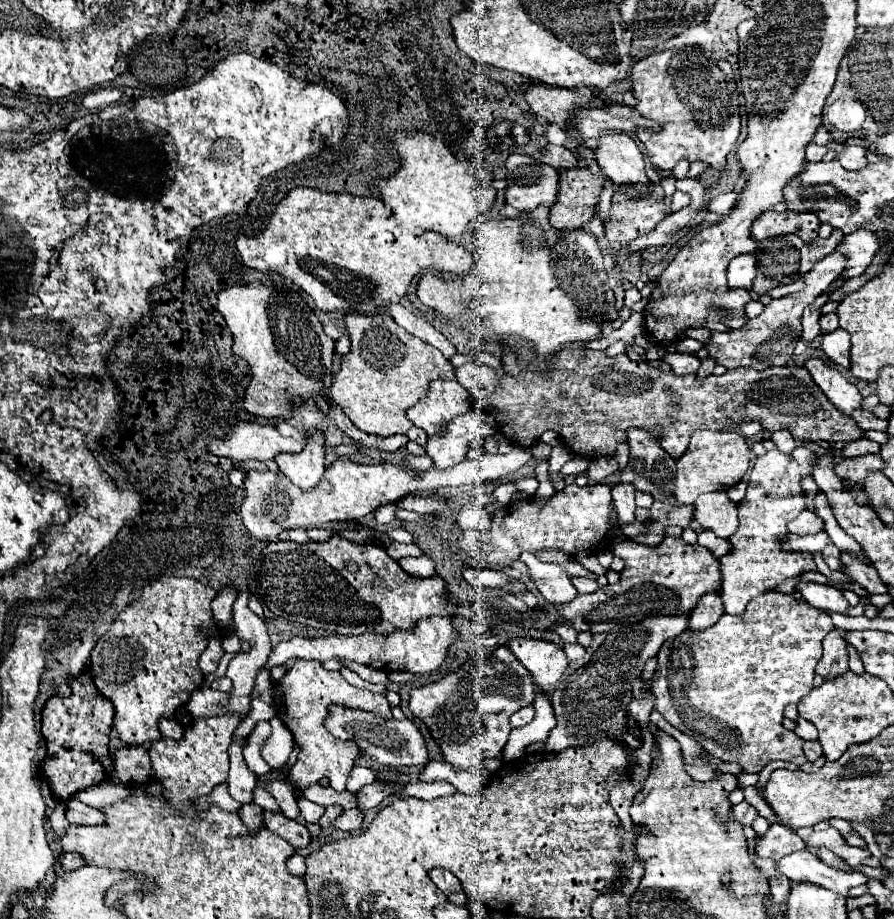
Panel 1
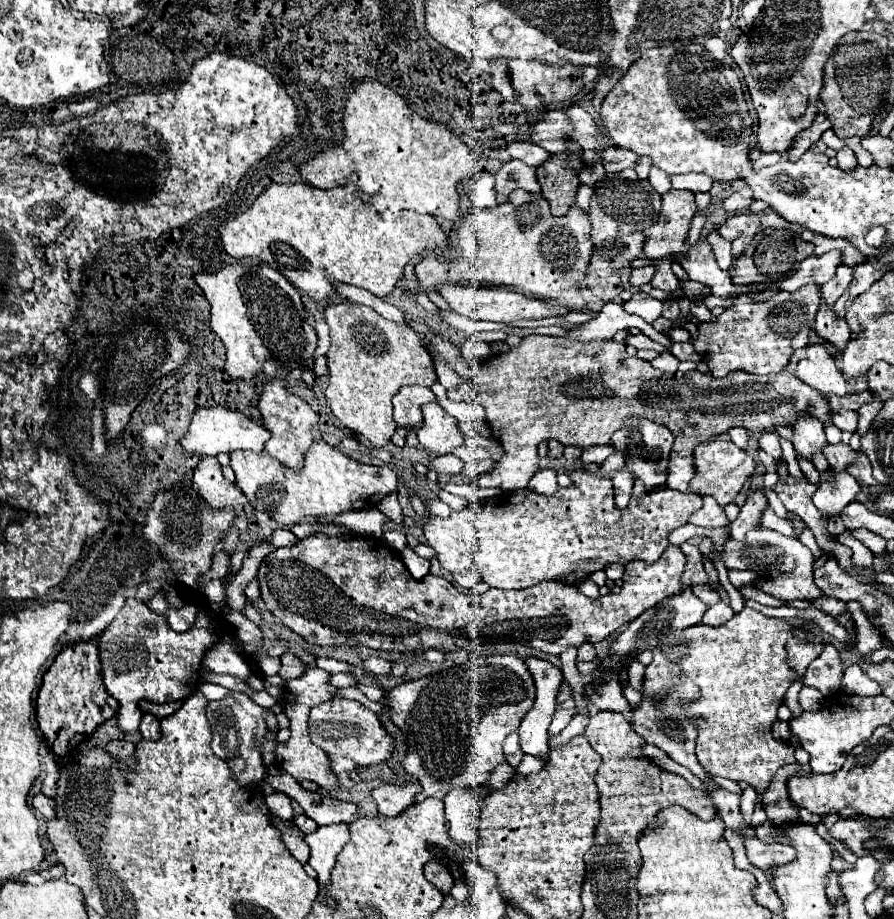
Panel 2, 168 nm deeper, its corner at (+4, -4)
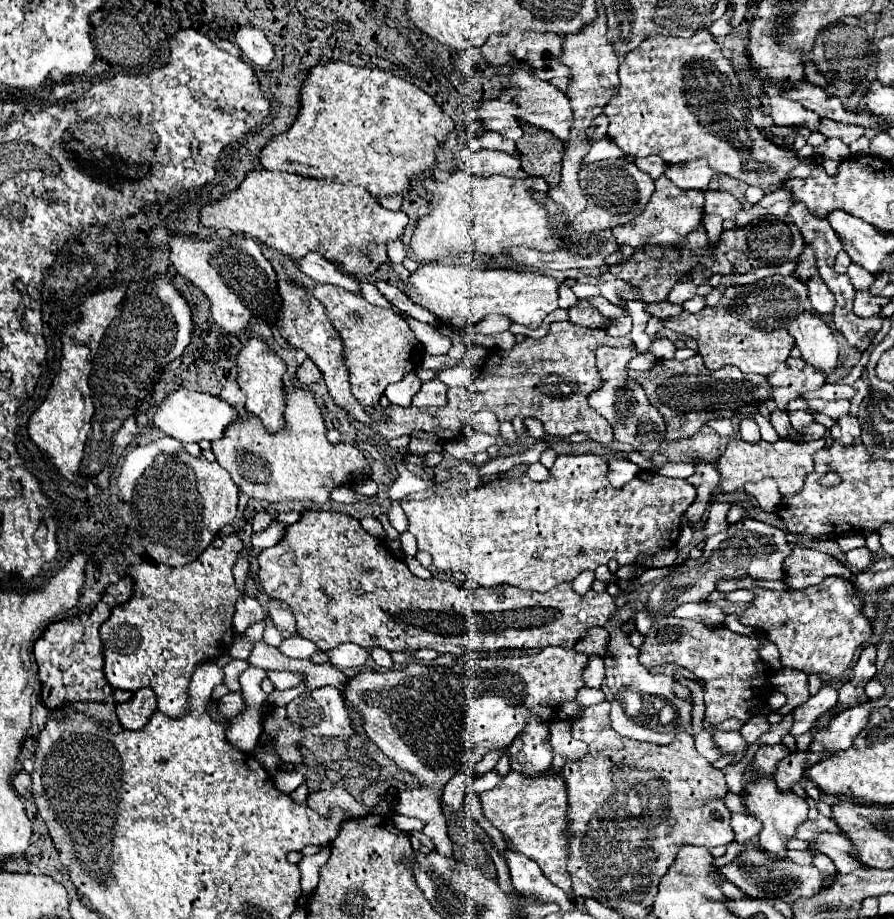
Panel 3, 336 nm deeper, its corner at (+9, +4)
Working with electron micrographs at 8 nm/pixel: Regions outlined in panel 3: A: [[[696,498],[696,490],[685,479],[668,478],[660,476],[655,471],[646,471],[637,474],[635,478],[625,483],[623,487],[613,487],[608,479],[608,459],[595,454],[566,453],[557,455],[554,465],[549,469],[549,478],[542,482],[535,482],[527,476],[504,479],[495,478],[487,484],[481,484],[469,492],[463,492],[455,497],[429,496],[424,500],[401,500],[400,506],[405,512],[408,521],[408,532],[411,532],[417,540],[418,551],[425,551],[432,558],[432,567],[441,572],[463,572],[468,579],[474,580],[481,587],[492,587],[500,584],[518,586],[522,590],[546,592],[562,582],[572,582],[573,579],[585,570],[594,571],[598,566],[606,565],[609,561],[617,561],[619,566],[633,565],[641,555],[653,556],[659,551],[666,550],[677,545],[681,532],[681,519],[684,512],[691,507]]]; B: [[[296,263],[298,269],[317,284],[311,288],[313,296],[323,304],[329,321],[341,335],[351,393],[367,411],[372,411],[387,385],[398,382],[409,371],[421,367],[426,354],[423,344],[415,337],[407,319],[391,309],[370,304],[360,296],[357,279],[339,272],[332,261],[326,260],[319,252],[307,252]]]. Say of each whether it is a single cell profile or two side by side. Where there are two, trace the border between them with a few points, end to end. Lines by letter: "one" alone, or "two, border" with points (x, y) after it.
A: one
B: two, border (316, 283), (330, 283), (359, 293)

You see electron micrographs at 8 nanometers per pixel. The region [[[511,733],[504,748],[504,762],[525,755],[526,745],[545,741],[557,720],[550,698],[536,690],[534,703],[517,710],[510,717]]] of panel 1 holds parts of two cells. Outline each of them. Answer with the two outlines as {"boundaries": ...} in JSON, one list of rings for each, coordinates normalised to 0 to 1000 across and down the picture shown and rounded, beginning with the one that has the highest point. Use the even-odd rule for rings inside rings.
{"boundaries":[[[[600,751],[597,761],[598,780],[585,792],[572,793],[570,802],[564,814],[564,829],[583,825],[587,822],[588,811],[601,806],[610,806],[621,791],[623,783],[615,765],[615,760]]],[[[597,767],[587,768],[586,770],[578,773],[574,779],[570,780],[569,787],[572,793],[585,792],[592,786],[595,786],[598,780]]]]}

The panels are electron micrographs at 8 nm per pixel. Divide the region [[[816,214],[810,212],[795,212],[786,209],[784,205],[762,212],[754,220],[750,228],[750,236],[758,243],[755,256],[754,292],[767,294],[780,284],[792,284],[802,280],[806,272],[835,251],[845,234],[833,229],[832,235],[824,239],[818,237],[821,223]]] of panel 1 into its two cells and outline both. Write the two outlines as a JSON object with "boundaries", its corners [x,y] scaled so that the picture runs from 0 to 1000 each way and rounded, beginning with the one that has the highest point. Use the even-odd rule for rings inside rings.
{"boundaries":[[[[877,223],[852,231],[839,248],[839,257],[845,263],[861,258],[888,255],[899,263],[915,258],[918,243],[913,233],[889,231]]],[[[932,249],[928,258],[924,260],[913,258],[907,263],[899,263],[888,255],[861,258],[848,263],[847,272],[842,274],[845,279],[843,318],[858,320],[872,309],[886,309],[886,307],[897,305],[913,285],[934,273],[943,257],[945,255],[942,255],[941,250]]]]}

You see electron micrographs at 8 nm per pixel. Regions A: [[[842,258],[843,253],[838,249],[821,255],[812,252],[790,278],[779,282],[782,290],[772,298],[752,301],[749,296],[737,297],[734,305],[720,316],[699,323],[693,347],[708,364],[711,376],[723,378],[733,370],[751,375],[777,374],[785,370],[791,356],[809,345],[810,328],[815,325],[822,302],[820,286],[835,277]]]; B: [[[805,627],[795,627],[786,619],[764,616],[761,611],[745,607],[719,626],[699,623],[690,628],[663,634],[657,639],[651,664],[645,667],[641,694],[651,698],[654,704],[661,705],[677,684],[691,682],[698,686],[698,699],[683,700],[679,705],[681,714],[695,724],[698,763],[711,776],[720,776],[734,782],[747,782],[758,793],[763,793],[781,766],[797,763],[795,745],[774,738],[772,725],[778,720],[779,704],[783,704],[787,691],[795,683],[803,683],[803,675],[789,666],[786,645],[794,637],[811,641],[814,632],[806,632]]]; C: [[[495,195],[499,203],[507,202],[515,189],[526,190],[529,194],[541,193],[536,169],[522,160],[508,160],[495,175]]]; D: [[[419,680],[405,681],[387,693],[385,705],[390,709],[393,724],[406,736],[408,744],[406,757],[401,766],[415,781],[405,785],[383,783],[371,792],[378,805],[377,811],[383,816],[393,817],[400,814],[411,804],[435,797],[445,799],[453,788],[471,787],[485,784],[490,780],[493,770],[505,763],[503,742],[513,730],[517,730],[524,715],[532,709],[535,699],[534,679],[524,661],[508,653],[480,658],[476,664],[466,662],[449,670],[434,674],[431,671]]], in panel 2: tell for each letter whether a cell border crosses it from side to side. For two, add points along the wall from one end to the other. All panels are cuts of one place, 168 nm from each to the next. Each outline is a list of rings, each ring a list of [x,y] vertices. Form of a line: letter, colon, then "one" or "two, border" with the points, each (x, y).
A: two, border (819, 286), (810, 281), (800, 285), (793, 291), (782, 290)
B: one
C: one
D: two, border (414, 780), (421, 786), (421, 791), (415, 796), (416, 802)

